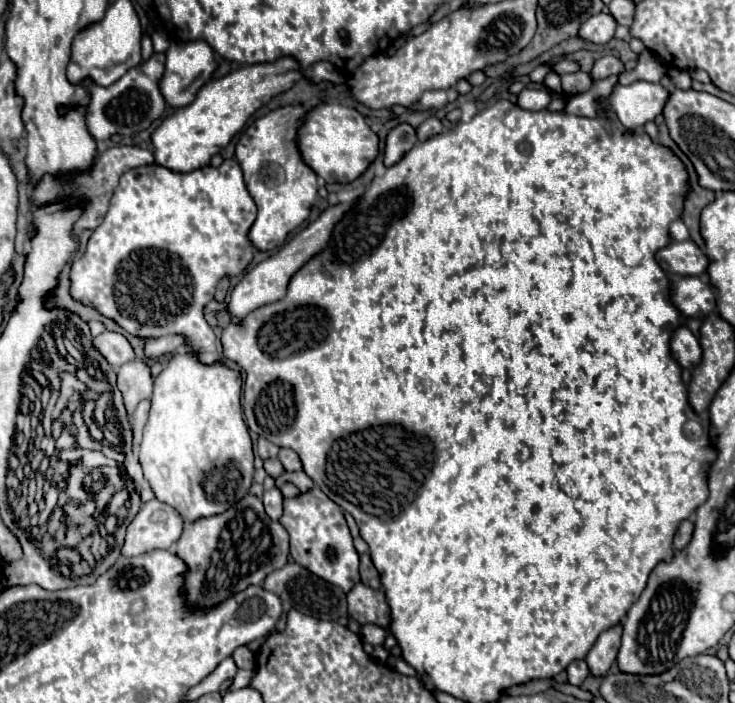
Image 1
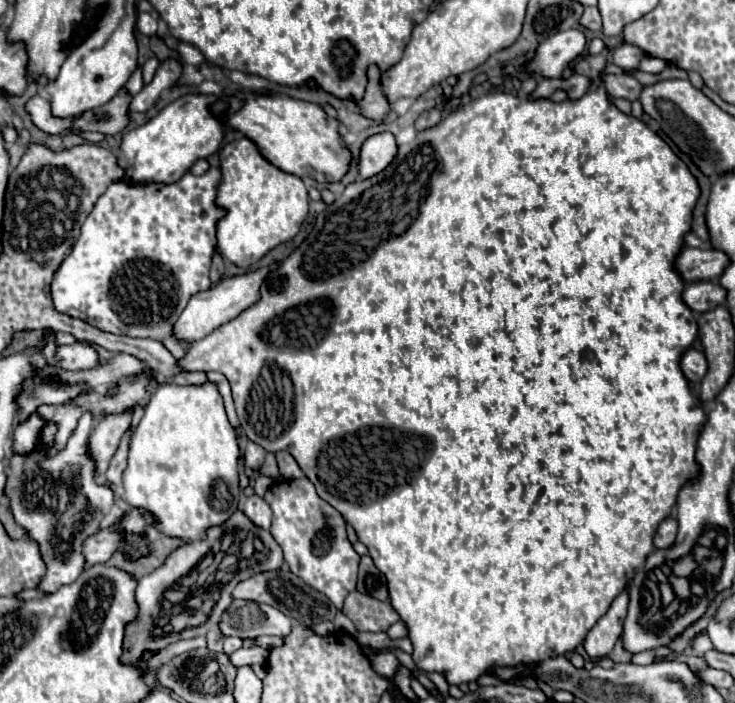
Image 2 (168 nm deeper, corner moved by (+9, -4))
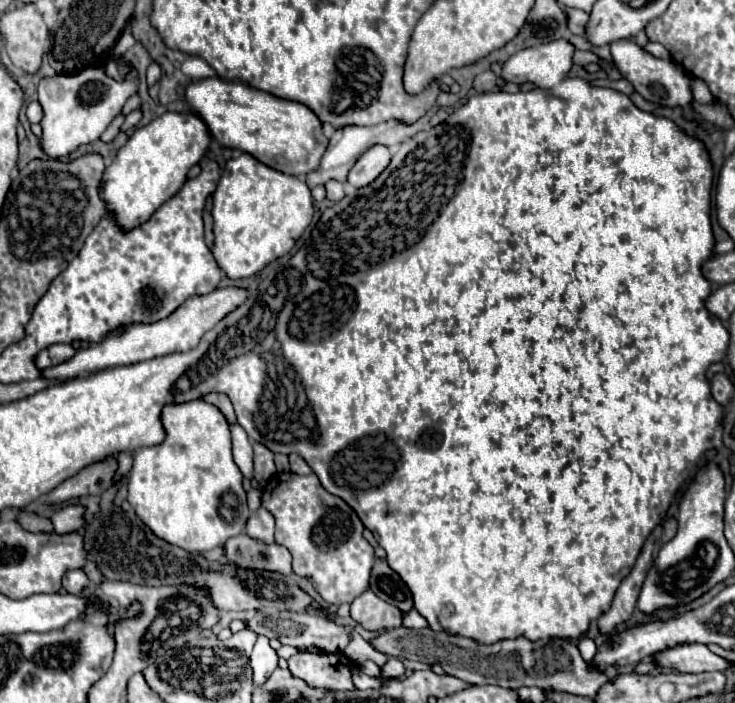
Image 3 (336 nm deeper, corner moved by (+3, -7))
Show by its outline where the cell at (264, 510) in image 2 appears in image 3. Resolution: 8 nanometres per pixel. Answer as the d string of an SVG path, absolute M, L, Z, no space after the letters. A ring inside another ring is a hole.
M258 508L246 524L246 534L252 540L272 544L274 542L274 518L272 518L272 514L266 508Z

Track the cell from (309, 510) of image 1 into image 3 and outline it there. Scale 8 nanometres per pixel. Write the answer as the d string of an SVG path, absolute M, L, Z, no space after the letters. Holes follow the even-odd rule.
M274 474L264 488L262 506L276 520L276 542L286 546L292 554L292 570L298 576L310 578L324 602L340 606L368 590L376 554L362 534L364 524L342 498L322 488L316 474Z

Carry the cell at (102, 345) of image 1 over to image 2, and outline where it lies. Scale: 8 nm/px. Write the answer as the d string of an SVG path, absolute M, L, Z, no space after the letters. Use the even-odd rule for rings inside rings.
M76 341L72 345L58 347L56 351L56 365L60 365L66 371L84 371L84 369L96 369L100 365L98 351L84 341Z

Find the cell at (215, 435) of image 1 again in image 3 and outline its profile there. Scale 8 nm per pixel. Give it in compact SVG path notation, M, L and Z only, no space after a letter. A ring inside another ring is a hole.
M204 400L184 402L184 406L164 406L162 422L164 430L168 430L166 440L160 446L140 448L134 454L134 466L128 474L128 502L140 520L168 544L180 546L188 552L206 552L224 546L230 536L244 532L250 518L242 474L232 460L230 426L224 414Z

